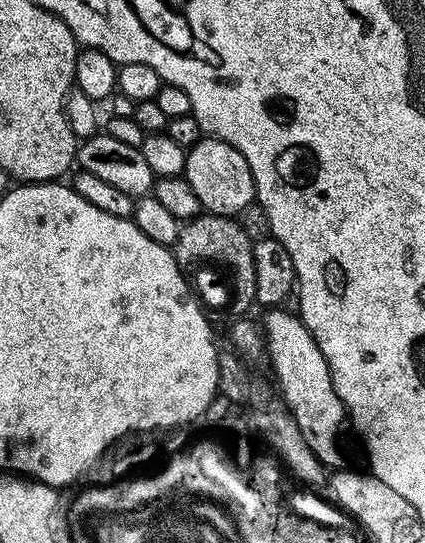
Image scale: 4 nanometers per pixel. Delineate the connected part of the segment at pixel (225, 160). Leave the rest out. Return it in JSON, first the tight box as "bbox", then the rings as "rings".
{"bbox":[182,136,256,218],"rings":[[[204,136],[187,151],[185,168],[182,177],[187,179],[189,188],[193,190],[202,209],[209,214],[220,214],[226,218],[235,218],[242,214],[246,206],[256,201],[253,172],[249,172],[249,164],[237,148],[233,148],[225,140]]]}

